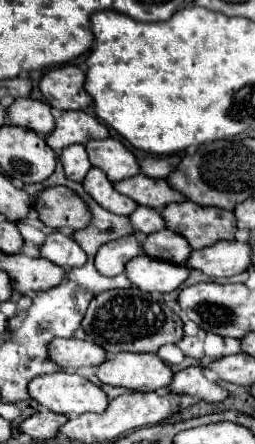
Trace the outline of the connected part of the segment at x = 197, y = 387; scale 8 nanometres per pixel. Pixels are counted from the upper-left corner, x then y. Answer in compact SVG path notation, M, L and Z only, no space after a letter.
M187 367L183 371L177 371L171 383L167 385L167 391L175 395L199 397L201 401L207 401L207 403L217 403L227 397L225 389L221 389L215 381L205 379L201 367Z

